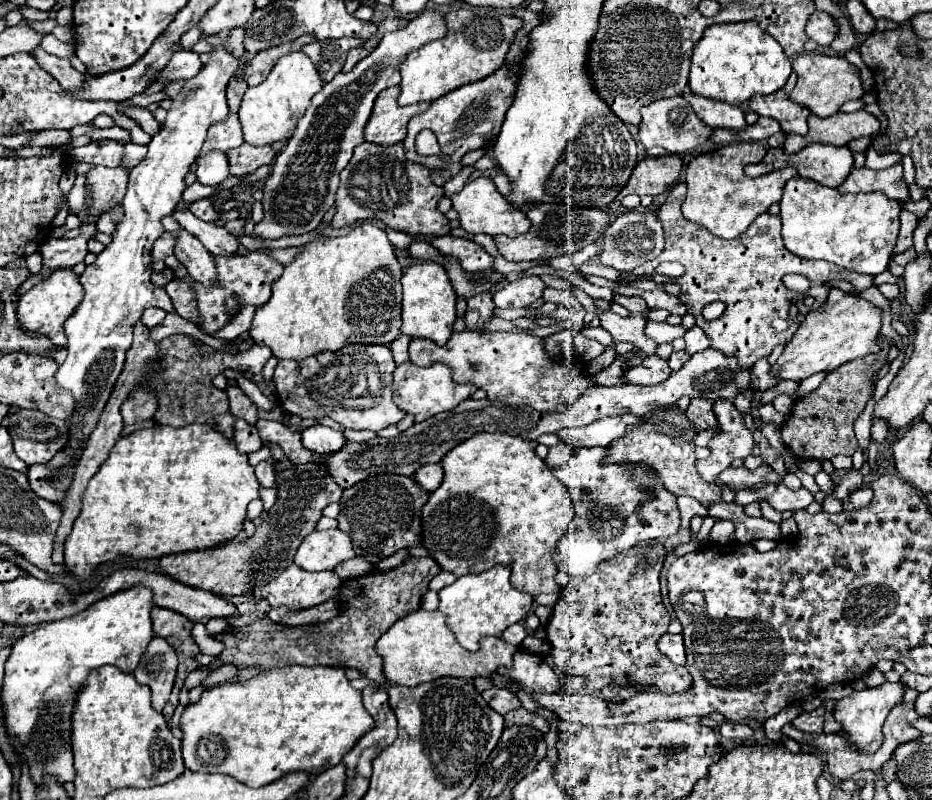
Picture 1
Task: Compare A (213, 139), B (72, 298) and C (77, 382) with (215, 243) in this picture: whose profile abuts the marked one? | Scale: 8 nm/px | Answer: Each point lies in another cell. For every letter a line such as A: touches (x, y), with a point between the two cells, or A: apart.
A: apart
B: apart
C: touches (174, 206)

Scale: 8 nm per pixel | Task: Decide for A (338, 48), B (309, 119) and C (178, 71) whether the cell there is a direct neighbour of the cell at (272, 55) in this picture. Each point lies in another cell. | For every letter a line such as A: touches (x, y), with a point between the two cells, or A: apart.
A: touches (307, 44)
B: apart
C: apart

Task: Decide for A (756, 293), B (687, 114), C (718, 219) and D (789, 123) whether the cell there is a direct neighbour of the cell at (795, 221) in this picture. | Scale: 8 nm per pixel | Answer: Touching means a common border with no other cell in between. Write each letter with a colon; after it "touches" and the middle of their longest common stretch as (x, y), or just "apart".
A: touches (805, 259)
B: apart
C: touches (783, 186)
D: apart

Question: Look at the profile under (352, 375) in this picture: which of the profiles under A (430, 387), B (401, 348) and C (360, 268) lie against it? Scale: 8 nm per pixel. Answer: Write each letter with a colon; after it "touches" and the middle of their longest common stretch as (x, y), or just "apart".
A: touches (393, 395)
B: touches (392, 354)
C: touches (334, 350)

